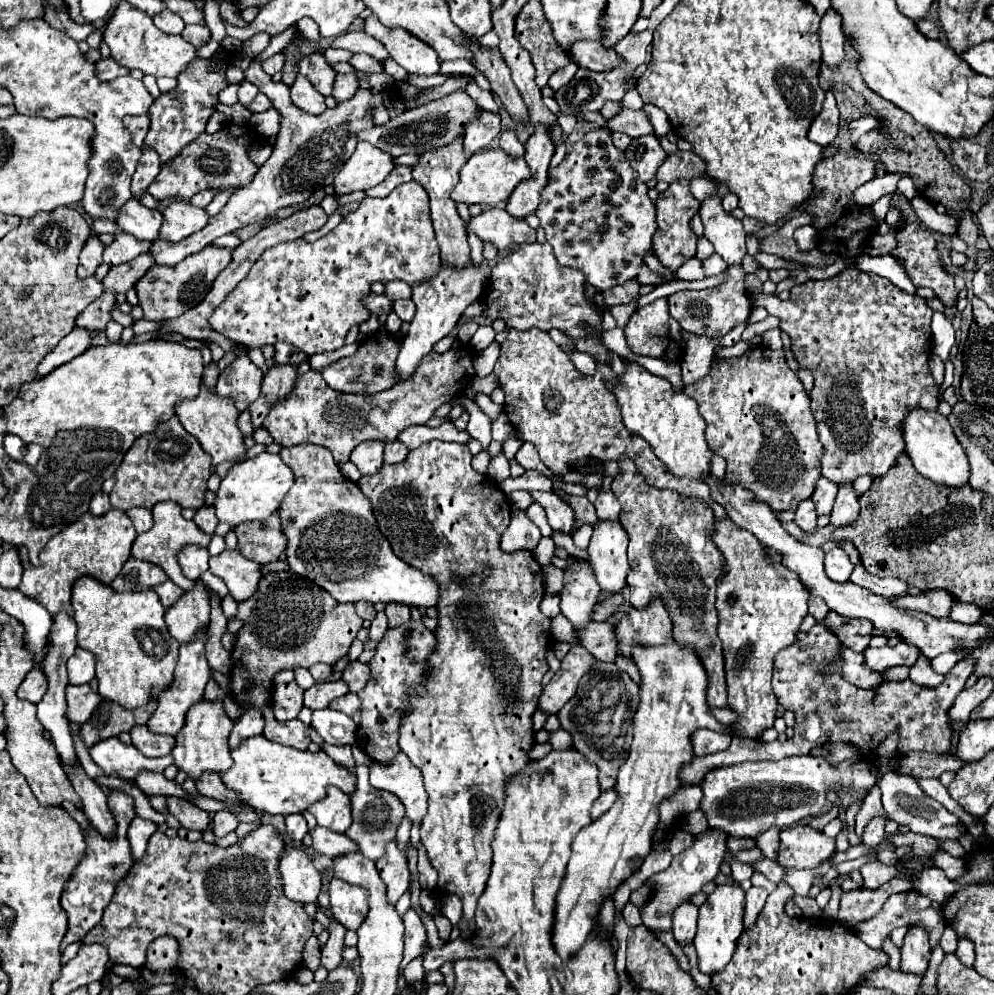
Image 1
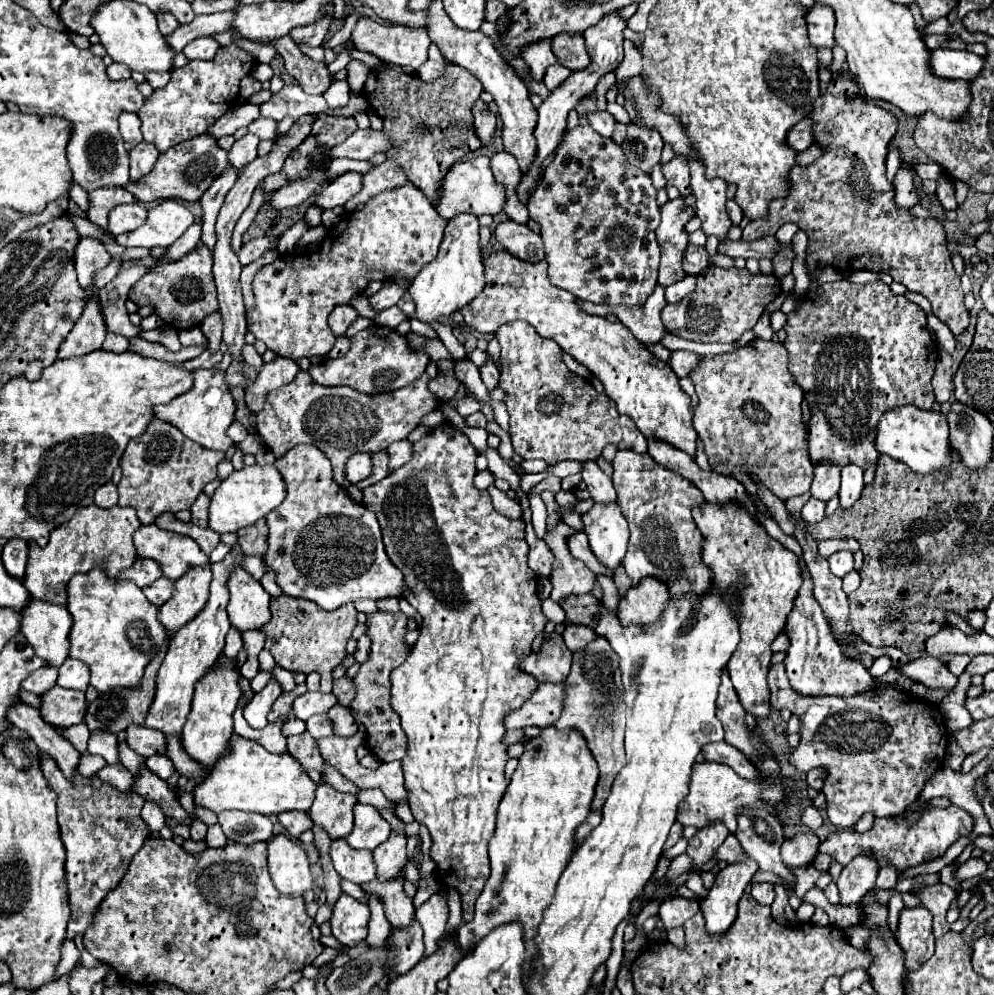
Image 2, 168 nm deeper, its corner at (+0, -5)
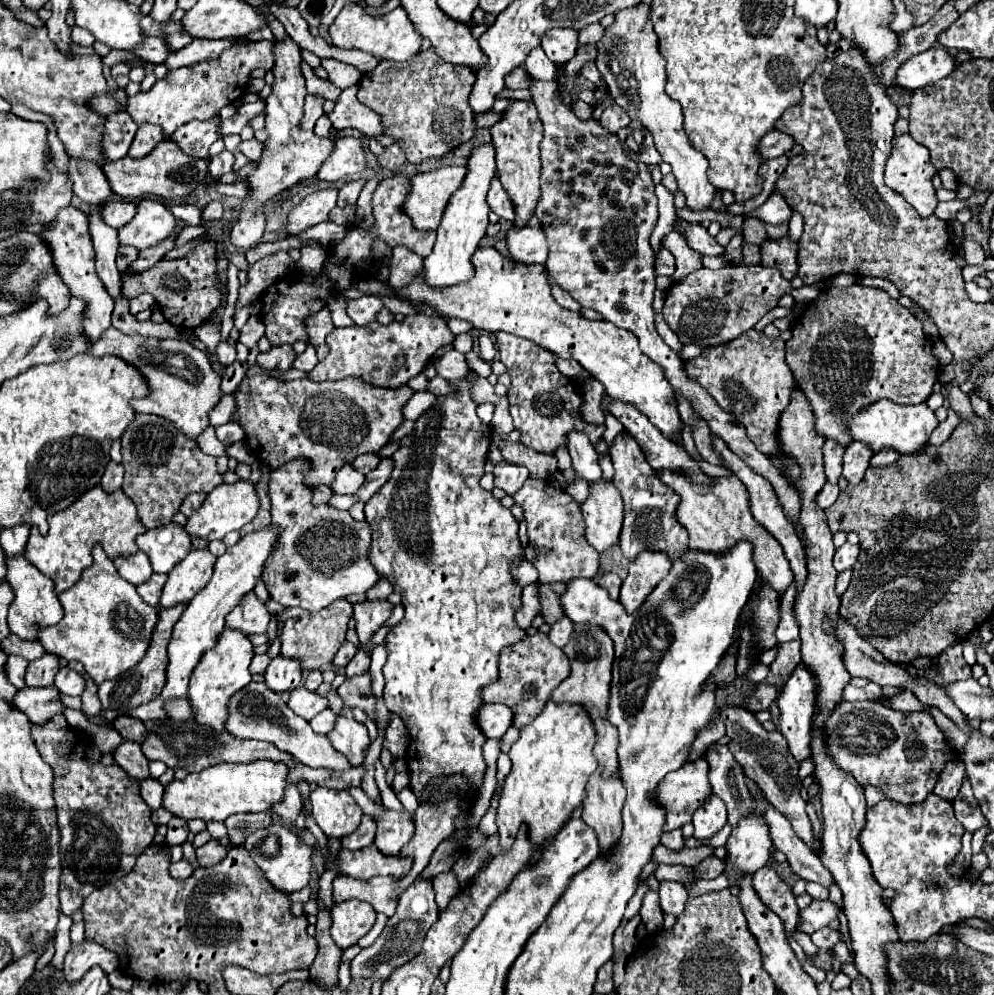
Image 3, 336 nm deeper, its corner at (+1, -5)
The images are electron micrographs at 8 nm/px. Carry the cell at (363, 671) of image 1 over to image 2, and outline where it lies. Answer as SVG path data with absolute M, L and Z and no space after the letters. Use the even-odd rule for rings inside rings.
M340 677L334 681L334 687L332 687L332 693L336 695L338 703L344 705L344 707L350 707L352 699L354 699L354 685L352 685L352 679L348 677Z

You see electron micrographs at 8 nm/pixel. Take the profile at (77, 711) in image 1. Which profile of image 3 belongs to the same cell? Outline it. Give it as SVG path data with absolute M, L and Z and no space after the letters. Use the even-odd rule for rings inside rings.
M55 685L39 689L25 687L19 691L19 697L15 697L15 707L23 711L31 723L45 725L55 715L61 715L65 711L65 705L61 703L59 697L61 693L59 689L55 689Z

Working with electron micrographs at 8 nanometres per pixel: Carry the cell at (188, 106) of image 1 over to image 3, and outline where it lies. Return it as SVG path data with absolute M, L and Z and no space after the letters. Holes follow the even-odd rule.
M271 41L233 45L225 49L217 59L169 71L167 77L157 81L147 93L137 93L135 97L129 97L127 113L137 125L151 123L163 127L163 137L169 139L181 125L191 119L207 119L207 115L219 115L221 107L245 95L251 71L257 67L265 67L265 71L269 71L273 67L273 61L275 57Z

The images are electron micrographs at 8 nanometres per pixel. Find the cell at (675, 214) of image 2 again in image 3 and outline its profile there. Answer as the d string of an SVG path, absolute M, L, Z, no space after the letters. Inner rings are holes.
M663 245L659 247L659 251L655 255L655 271L657 271L657 275L665 275L665 277L671 277L675 271L675 257Z

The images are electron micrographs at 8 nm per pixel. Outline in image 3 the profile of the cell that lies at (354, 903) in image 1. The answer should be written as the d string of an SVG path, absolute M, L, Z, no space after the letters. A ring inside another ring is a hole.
M349 899L333 905L331 921L331 937L335 945L339 949L347 949L375 925L375 911L365 901Z

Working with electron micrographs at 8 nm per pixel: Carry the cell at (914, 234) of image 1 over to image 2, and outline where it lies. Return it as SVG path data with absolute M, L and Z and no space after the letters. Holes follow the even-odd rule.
M842 73L834 75L826 87L826 93L814 101L810 117L814 121L812 135L816 137L816 145L822 147L822 157L810 165L792 167L792 173L788 173L788 181L792 181L788 197L778 197L772 201L772 205L768 205L766 223L750 221L742 231L742 239L754 241L768 233L774 235L778 227L792 221L808 233L808 275L812 275L816 267L834 267L840 273L850 273L856 269L888 273L908 291L924 295L932 305L932 313L944 321L954 335L960 335L970 325L970 311L964 307L964 291L960 287L960 277L956 279L956 271L950 261L944 227L938 219L916 219L910 215L910 211L896 207L894 185L886 179L886 153L888 143L898 129L898 119L886 109L868 103L860 95L858 81Z

